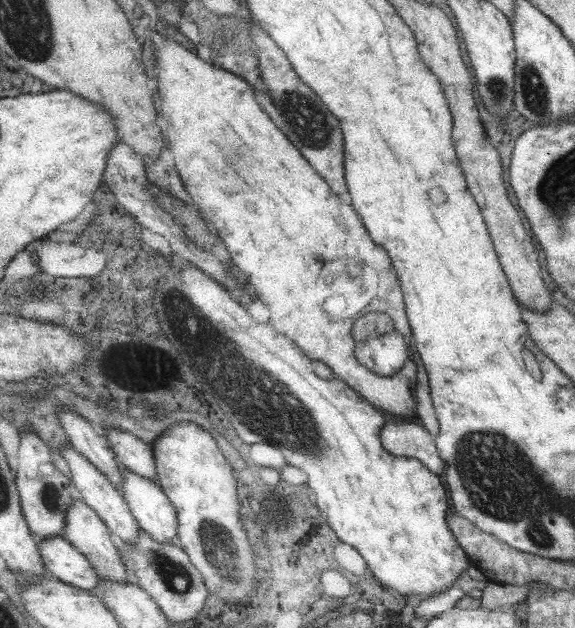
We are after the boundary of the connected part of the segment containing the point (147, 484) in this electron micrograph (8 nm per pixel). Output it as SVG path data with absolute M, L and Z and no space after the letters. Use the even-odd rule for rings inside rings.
M124 469L126 484L121 490L144 530L159 542L174 544L180 536L178 507L160 482Z

